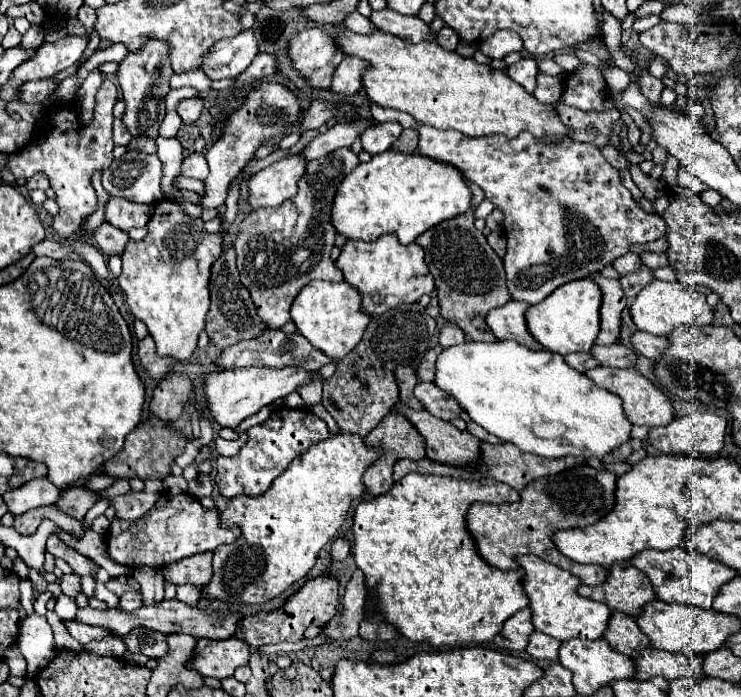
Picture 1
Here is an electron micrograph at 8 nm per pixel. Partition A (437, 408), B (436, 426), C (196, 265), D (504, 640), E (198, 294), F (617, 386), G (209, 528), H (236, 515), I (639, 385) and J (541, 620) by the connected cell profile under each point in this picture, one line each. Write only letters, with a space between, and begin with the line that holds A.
A
B
C E
D
F I
G
H
J

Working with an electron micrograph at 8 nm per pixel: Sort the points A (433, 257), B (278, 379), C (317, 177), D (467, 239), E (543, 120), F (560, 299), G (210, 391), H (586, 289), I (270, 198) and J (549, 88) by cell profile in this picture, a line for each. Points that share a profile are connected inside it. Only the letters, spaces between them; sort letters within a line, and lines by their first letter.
A D
B G
C
E
F H
I
J

